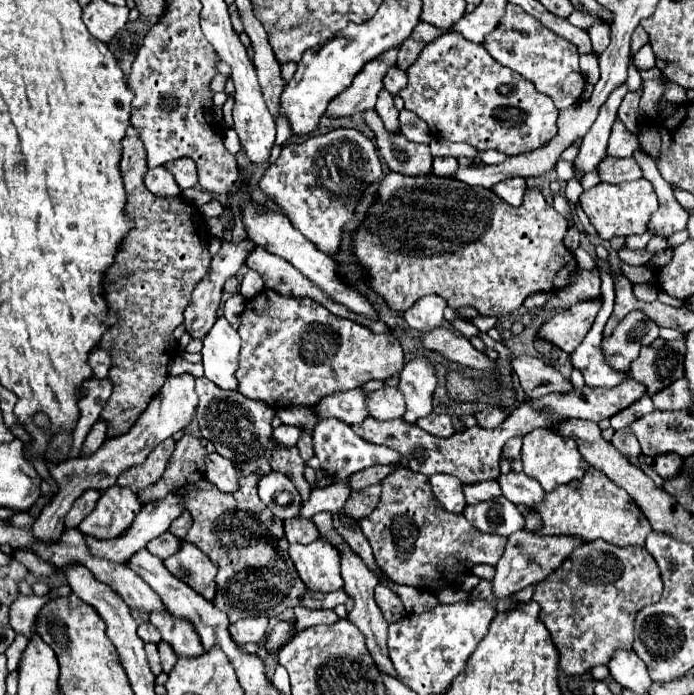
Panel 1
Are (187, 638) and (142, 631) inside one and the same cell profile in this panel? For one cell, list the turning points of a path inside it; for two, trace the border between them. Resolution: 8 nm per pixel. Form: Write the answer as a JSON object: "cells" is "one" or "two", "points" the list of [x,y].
{"cells":"two","points":[[150,621],[155,627],[157,627],[157,629],[159,629],[159,633],[161,633],[162,640]]}

